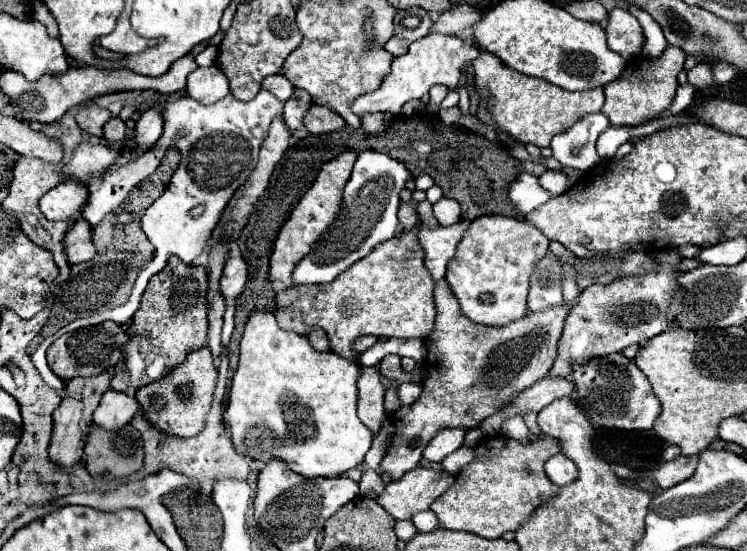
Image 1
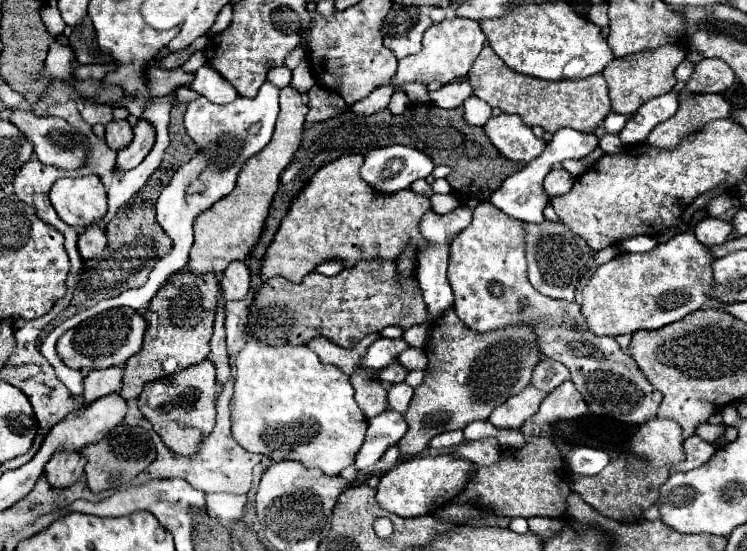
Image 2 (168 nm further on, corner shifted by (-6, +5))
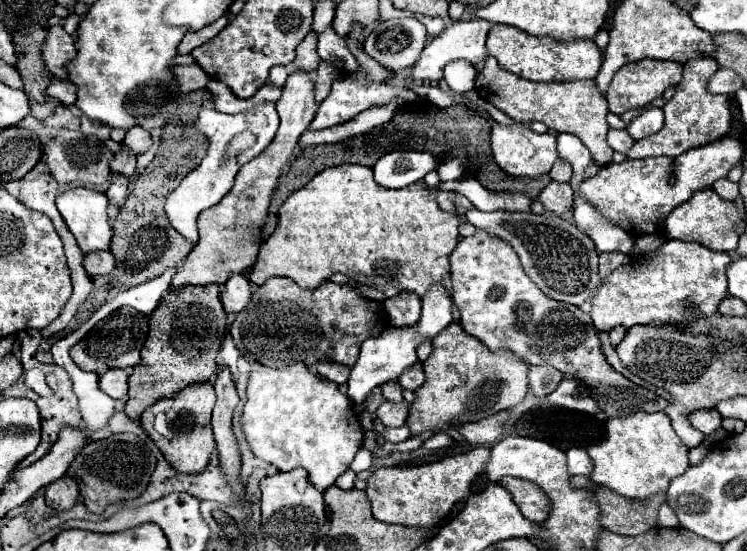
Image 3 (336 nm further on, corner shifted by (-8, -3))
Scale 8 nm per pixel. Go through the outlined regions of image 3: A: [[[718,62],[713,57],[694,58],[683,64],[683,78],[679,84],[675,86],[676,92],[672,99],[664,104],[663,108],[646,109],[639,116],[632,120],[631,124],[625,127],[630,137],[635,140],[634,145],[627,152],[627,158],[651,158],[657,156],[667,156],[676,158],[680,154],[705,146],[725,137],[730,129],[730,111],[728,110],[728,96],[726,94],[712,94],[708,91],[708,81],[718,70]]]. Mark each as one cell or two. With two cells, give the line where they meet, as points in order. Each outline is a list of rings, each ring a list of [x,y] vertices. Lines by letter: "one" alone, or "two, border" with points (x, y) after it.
A: two, border (662, 108), (663, 125), (654, 133), (635, 141)

